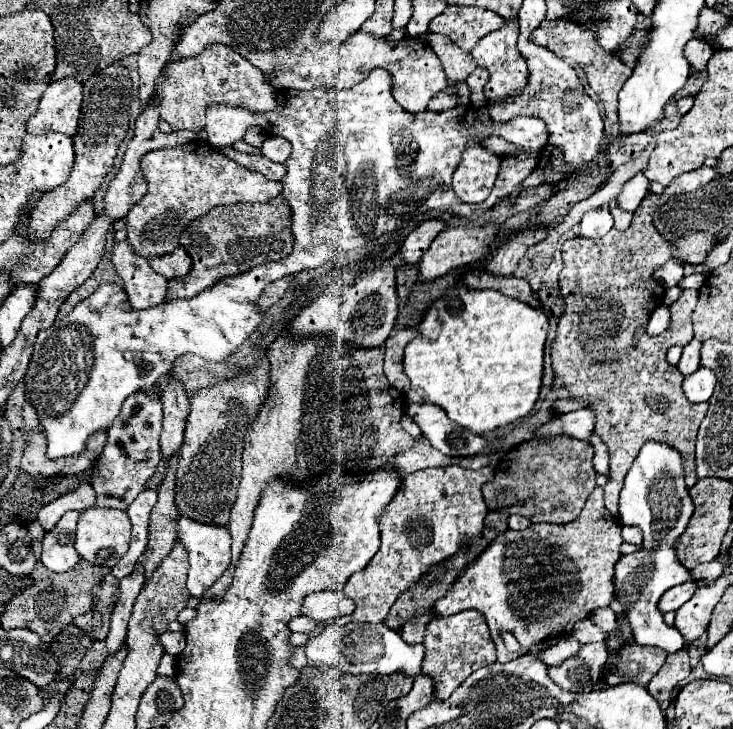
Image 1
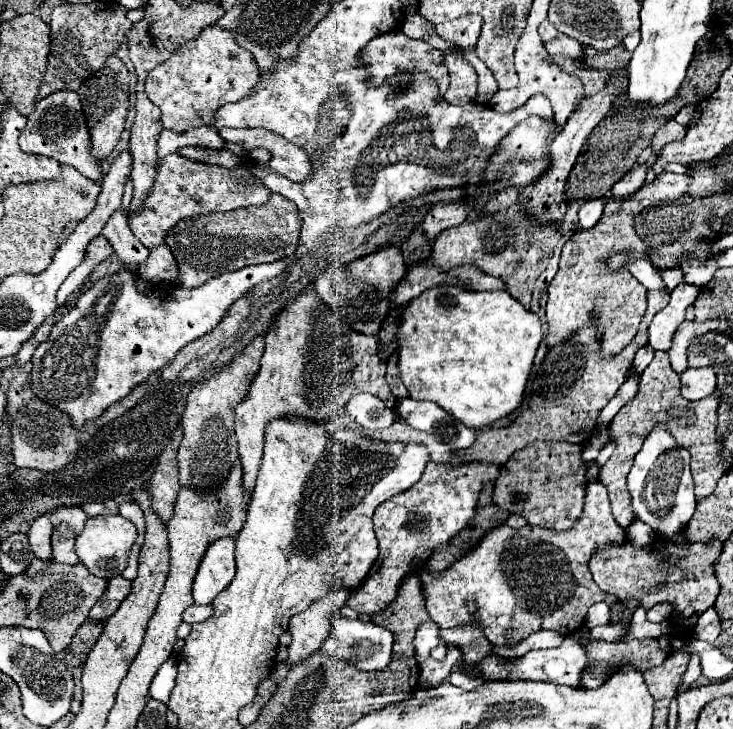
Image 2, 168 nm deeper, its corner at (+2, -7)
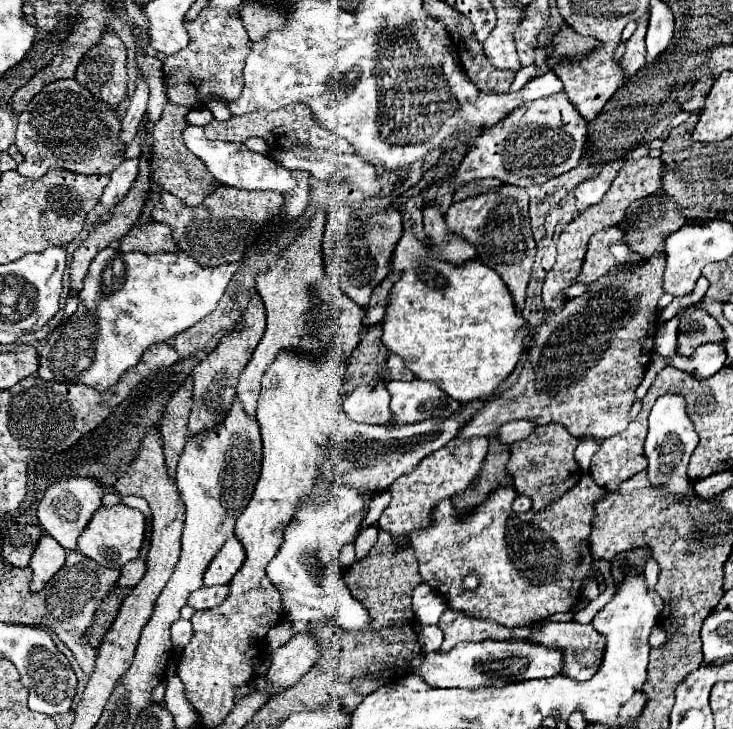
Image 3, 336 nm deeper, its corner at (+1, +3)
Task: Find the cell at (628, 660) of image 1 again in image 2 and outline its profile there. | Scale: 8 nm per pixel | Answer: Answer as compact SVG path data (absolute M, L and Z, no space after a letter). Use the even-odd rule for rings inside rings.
M581 629L577 635L589 655L587 671L583 671L583 687L587 689L601 687L611 677L611 673L615 673L623 663L633 665L635 671L639 673L645 673L647 669L659 667L665 661L663 651L655 647L655 639L601 643L601 641L583 641L585 629Z

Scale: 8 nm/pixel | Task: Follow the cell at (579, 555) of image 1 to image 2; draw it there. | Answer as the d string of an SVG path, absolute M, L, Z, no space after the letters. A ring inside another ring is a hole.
M589 481L589 483L587 483L587 497L585 497L583 515L581 515L581 519L577 519L577 523L575 523L571 529L567 529L567 531L553 531L553 529L531 527L531 525L525 525L525 527L521 527L521 529L511 529L511 527L507 527L507 525L499 525L499 527L491 529L491 531L479 541L479 545L477 545L469 555L465 555L463 559L459 559L457 563L453 563L453 565L449 567L449 571L441 573L439 577L429 577L429 575L423 571L421 577L425 577L425 581L423 581L423 591L425 591L425 599L427 599L427 611L429 611L431 619L433 619L435 623L439 623L441 629L445 629L445 627L457 627L459 623L467 623L467 621L471 621L471 619L483 623L483 633L485 633L485 637L487 637L493 645L507 645L507 643L509 643L509 639L505 639L505 631L507 631L507 629L513 631L511 643L515 643L515 645L521 643L523 639L527 639L531 633L541 631L541 629L547 629L547 631L559 631L559 633L565 635L565 637L567 637L567 635L573 635L577 629L583 627L589 607L595 605L595 603L605 601L605 593L595 585L595 581L593 581L593 577L591 577L591 571L589 571L589 567L587 567L587 565L589 565L589 559L593 557L593 553L595 553L599 547L605 547L605 545L621 545L621 543L623 543L623 527L619 527L619 525L615 523L613 515L611 515L607 489L605 489L599 481ZM467 601L473 601L473 603L475 603L475 607L477 607L475 613L469 613L469 609L467 609Z

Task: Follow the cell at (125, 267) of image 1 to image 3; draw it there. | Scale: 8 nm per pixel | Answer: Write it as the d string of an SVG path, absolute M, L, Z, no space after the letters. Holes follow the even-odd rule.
M138 159L122 161L120 167L116 167L116 171L110 175L110 183L104 189L104 195L100 199L102 207L106 211L110 211L122 197L126 197L132 183L136 181L136 177L138 177Z

